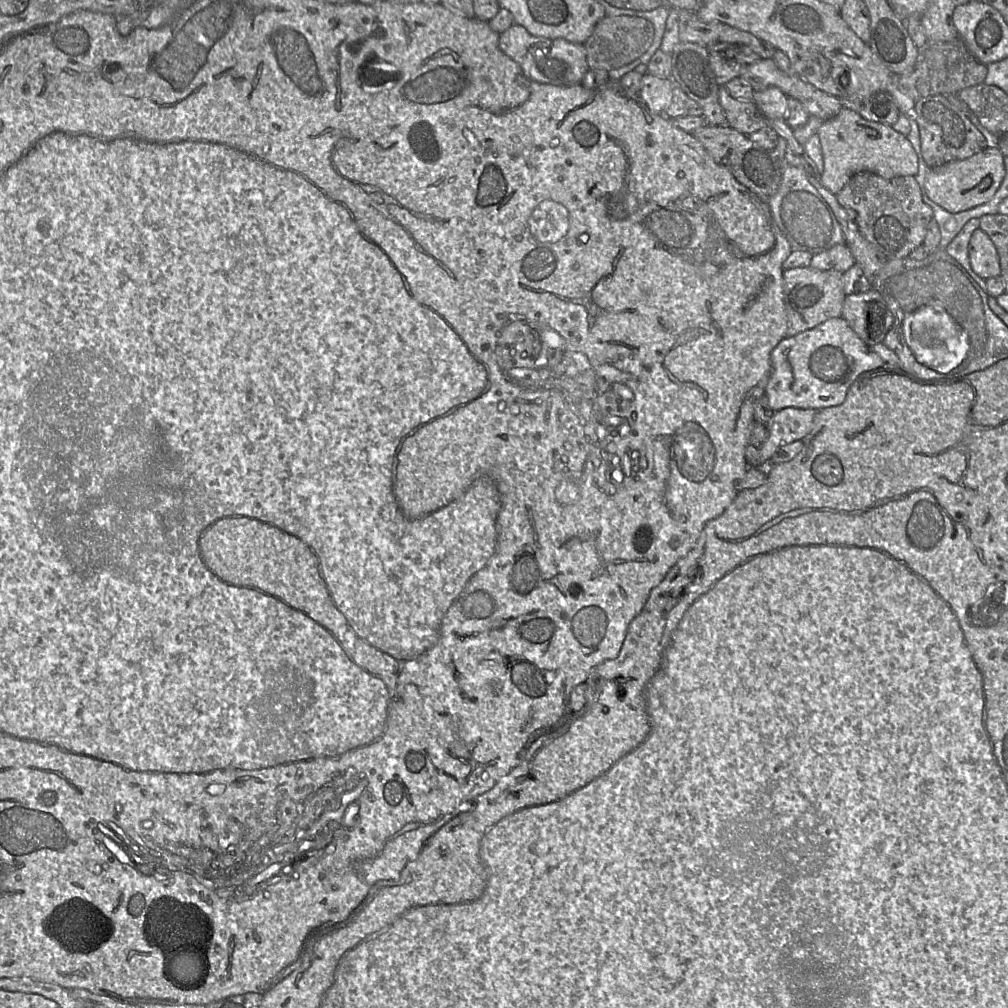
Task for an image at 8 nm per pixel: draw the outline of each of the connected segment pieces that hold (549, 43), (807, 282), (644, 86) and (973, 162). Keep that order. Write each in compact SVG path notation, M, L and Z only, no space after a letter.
M513 24L499 34L499 48L519 64L528 79L542 84L564 87L581 84L584 75L589 70L584 45L573 44L562 38L536 37L517 24Z
M811 267L792 268L783 272L787 337L812 329L831 318L842 317L846 297L842 288L842 275L836 270L821 271Z
M645 74L642 78L640 96L652 112L664 114L672 100L673 86L671 78L662 79Z
M987 147L969 158L930 168L925 177L925 188L933 202L955 214L990 201L1003 182L1005 174L1004 156L1000 149Z

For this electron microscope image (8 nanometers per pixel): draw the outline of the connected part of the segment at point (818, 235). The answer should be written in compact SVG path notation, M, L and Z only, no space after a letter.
M778 138L774 148L779 157L782 179L778 191L768 198L769 208L780 232L788 240L793 251L806 251L816 255L835 245L844 244L845 238L831 207L809 182L806 172L785 160L786 140Z

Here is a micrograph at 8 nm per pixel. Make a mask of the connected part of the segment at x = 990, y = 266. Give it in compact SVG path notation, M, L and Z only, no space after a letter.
M976 229L970 238L968 256L973 271L988 279L1001 274L1000 258L990 237L981 229Z

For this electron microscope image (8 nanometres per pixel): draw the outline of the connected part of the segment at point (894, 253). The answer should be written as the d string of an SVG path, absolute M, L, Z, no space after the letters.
M869 171L854 174L840 192L837 201L843 208L851 208L858 214L858 230L862 236L882 252L887 260L902 259L923 244L933 210L922 199L921 189L914 176L885 179Z

